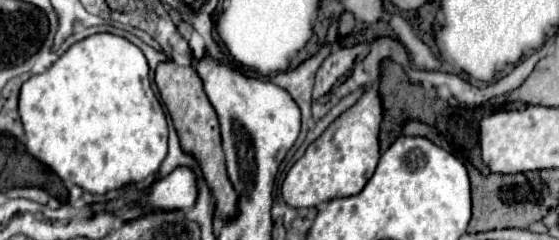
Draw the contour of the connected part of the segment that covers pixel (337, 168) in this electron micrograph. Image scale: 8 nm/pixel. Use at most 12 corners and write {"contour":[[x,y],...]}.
{"contour":[[375,87],[289,169],[289,207],[351,197],[377,169]]}

